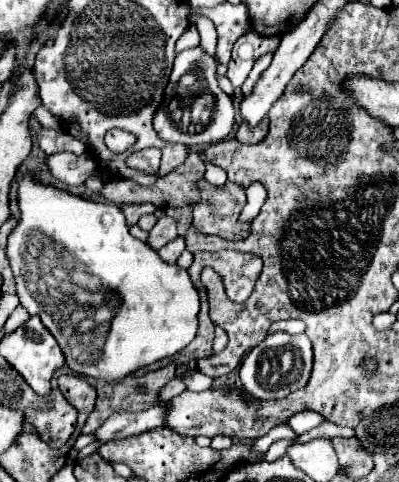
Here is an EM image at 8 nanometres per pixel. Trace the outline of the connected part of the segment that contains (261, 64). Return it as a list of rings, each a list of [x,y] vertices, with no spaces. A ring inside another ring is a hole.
[[[268,52],[268,54],[262,54],[262,56],[256,60],[256,64],[254,64],[252,72],[248,74],[248,78],[246,78],[246,81],[242,84],[242,92],[244,92],[244,94],[248,94],[248,92],[254,88],[256,80],[260,78],[260,74],[270,66],[270,56],[272,56],[272,54]]]

